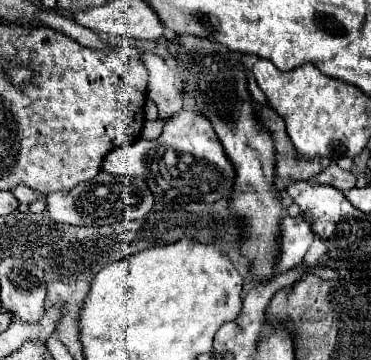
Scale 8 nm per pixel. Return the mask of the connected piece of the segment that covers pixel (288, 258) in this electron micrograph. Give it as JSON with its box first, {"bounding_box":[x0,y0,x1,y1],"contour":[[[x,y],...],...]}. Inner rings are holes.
{"bounding_box":[276,217,314,273],"contour":[[[286,217],[282,221],[282,255],[276,265],[276,273],[284,273],[286,269],[298,267],[314,239],[314,231],[310,223],[298,217]]]}

